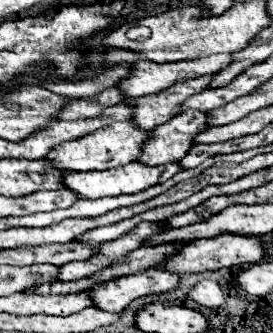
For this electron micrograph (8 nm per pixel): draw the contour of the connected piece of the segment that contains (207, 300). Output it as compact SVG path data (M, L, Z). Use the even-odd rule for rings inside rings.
M204 279L204 281L196 283L190 289L188 297L192 301L196 301L198 305L204 305L204 307L220 307L220 305L224 305L224 293L218 287L218 283L212 281L212 279Z

